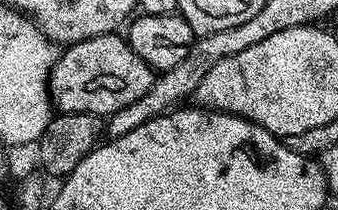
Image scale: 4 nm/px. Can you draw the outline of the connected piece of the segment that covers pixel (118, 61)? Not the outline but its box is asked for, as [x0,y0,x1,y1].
[49,34,155,117]

